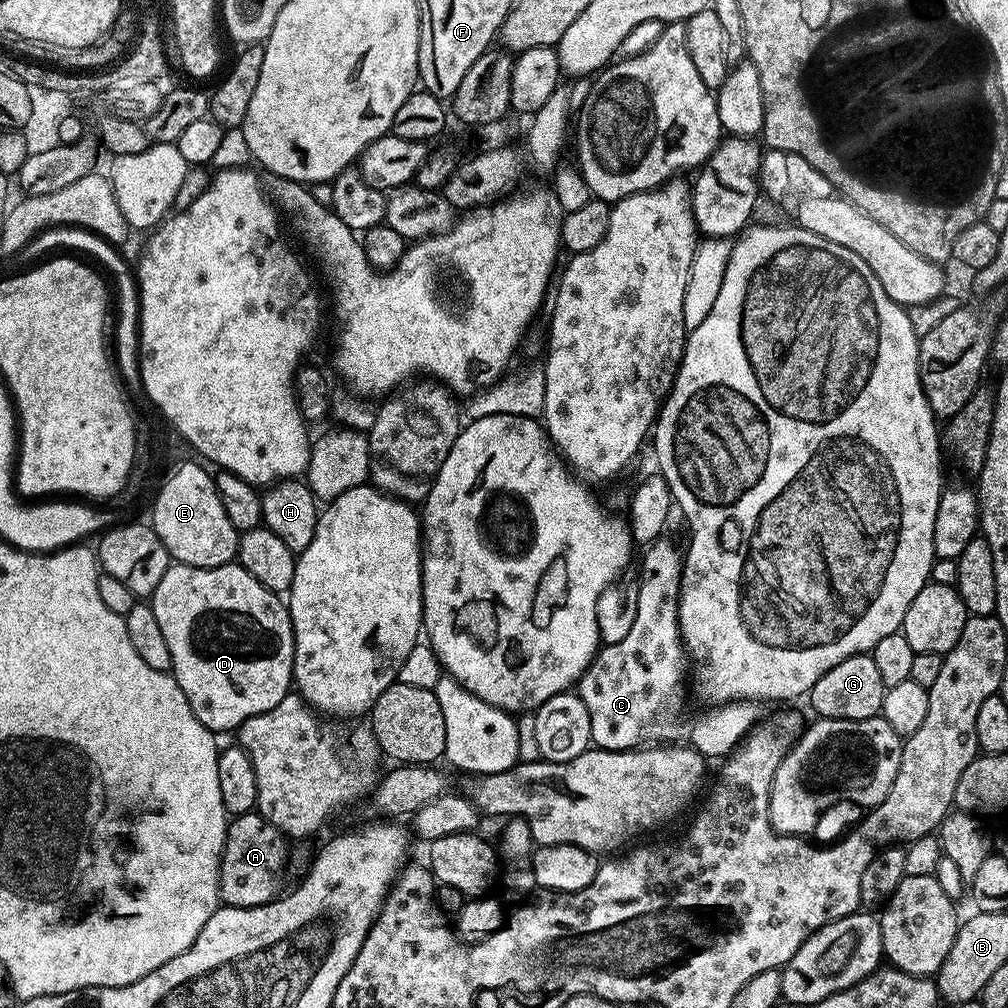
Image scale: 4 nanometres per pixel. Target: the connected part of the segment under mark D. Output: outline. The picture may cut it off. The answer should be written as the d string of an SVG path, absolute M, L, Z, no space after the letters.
M239 562L223 564L217 568L195 568L189 564L173 563L166 570L166 574L162 574L162 582L158 582L158 586L152 591L150 603L155 616L158 617L158 626L166 637L166 646L170 646L171 673L176 677L178 686L182 686L182 694L186 694L198 722L205 724L214 734L228 732L231 728L232 731L239 729L240 724L246 722L246 718L254 718L254 714L262 714L274 706L278 706L278 702L282 702L282 698L288 696L294 684L292 679L294 630L292 629L292 619L288 613L288 605L277 593L262 586L262 582L258 582L258 578L254 578L254 574L250 574Z

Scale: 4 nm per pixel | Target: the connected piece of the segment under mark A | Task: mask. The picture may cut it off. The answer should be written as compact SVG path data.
M253 810L235 817L228 825L224 853L220 859L220 898L230 908L253 908L269 904L281 895L284 859L288 844L284 833Z

